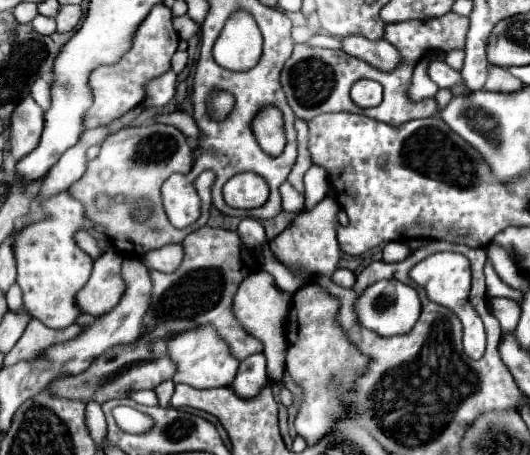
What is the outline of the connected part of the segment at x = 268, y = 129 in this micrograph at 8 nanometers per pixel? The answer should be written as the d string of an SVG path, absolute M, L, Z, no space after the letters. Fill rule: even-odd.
M265 105L259 109L255 119L251 121L253 135L257 137L259 147L267 155L281 155L285 149L285 129L283 129L283 115L275 105Z

